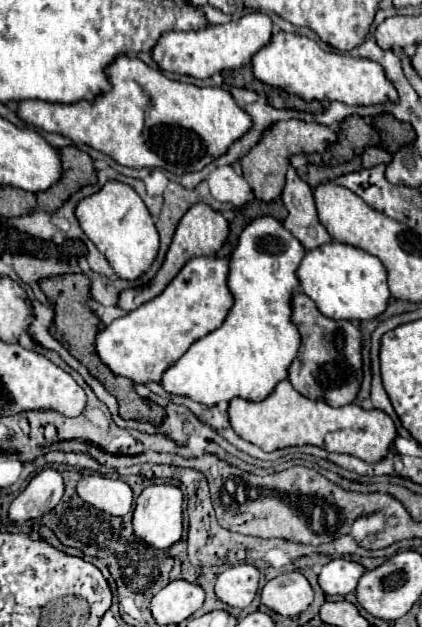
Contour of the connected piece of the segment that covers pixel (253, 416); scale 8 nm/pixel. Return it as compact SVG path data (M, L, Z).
M288 381L278 383L274 393L264 401L230 401L228 415L234 431L262 451L316 445L332 453L346 453L368 463L378 463L388 455L390 445L396 439L394 421L380 409L366 411L354 403L344 407L330 407L326 401L312 401L302 397Z

